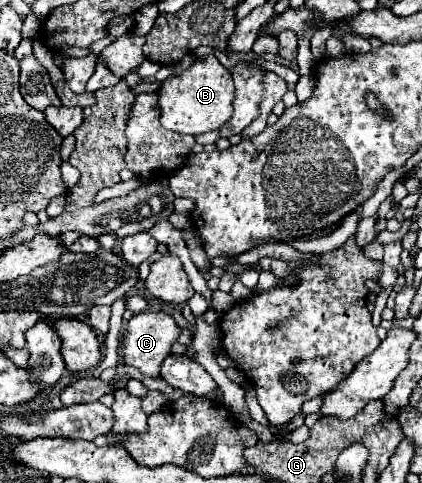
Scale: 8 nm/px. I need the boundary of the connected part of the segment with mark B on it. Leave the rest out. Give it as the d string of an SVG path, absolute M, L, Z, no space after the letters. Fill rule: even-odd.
M206 54L184 70L182 74L168 76L158 88L160 124L168 130L180 134L202 134L208 130L218 130L232 116L234 82L228 68L224 68L216 56Z

